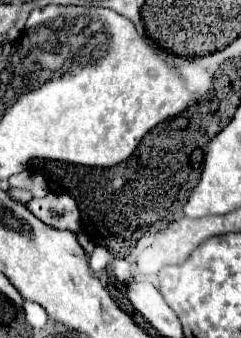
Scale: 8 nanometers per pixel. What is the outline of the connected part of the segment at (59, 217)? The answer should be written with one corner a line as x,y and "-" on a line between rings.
48,193
42,199
32,199
28,205
32,215
54,229
80,229
80,209
78,201
68,193

